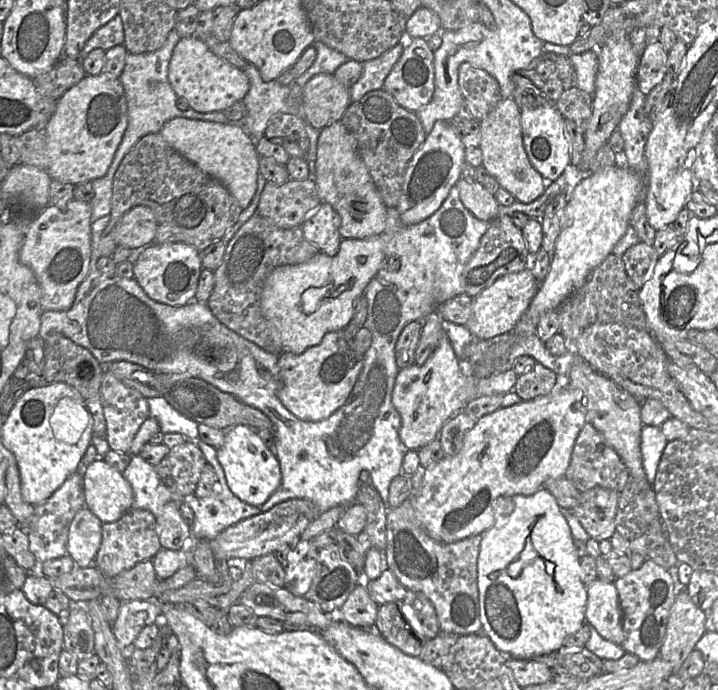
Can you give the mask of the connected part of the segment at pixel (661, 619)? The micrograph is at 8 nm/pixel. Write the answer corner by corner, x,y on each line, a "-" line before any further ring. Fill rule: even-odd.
645,559
639,569
632,569
624,577
616,578
614,585
618,592
625,633
621,647
626,653
633,654
642,661
651,661
659,656
671,609
678,593
678,584
678,580
677,583
674,581
668,569
649,559

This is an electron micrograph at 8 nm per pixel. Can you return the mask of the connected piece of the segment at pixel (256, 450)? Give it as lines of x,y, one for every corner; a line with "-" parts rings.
237,425
225,430
225,441
217,449
216,457
230,490
247,504
260,507
281,485
280,464
273,448
269,448
250,427

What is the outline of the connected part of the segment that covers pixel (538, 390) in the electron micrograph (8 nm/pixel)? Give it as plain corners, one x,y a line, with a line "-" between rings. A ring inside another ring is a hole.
541,363
536,364
524,374
518,375
513,391
522,400
532,400
549,394
557,382
557,375

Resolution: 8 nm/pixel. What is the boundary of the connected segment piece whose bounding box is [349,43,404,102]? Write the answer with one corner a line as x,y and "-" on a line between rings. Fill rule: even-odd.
397,43
377,58
362,63
363,71
360,78
349,87
352,102
360,100
370,91
384,87
386,77
400,58
403,50
402,43

